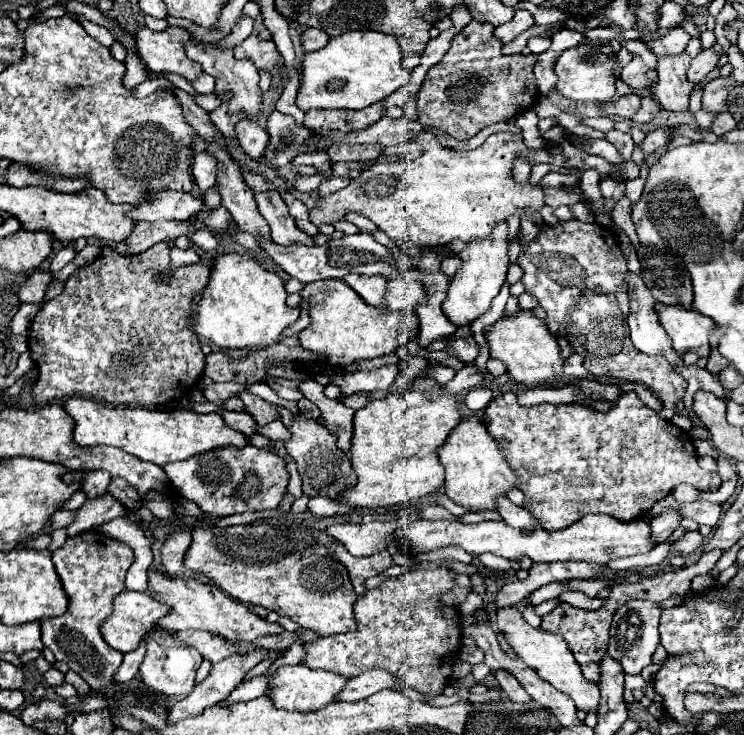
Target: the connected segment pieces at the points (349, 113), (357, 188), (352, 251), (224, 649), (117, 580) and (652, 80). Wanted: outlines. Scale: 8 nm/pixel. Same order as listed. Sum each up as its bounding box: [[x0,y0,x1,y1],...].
[[304,104,384,132],[310,132,562,248],[254,232,398,284],[176,630,244,664],[40,530,134,702],[622,56,656,90]]

